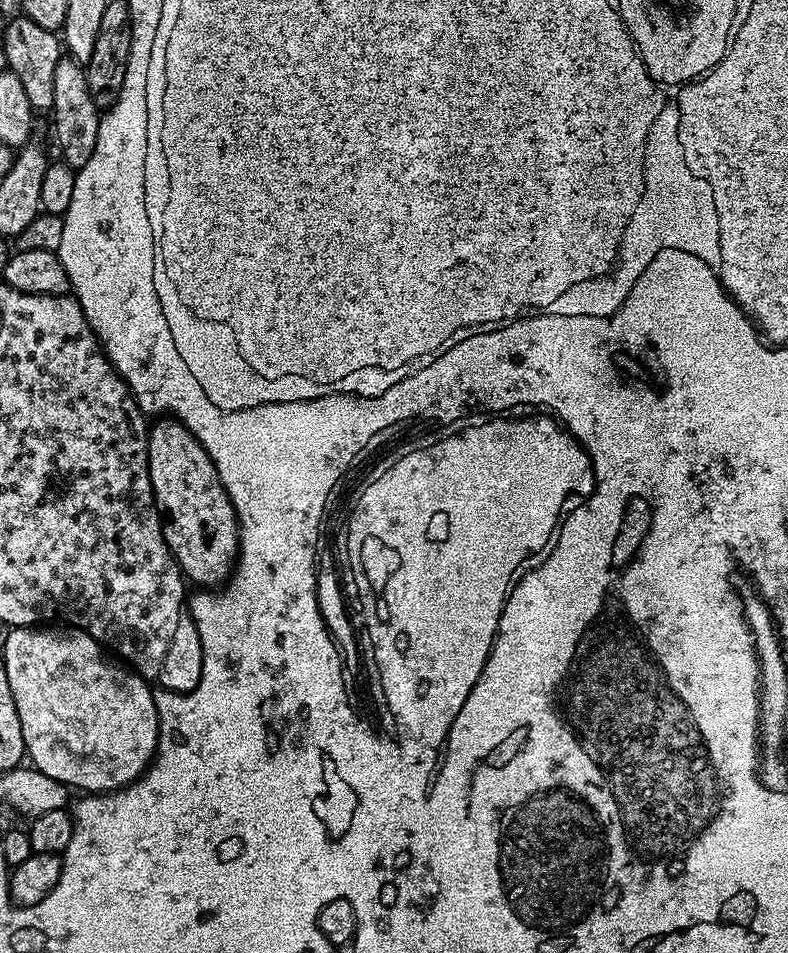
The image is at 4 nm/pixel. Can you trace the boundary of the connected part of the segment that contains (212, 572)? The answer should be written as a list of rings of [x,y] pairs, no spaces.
[[[160,418],[151,425],[148,437],[148,469],[152,483],[152,497],[160,509],[160,527],[164,530],[164,540],[181,572],[196,586],[220,586],[231,577],[233,561],[240,550],[240,522],[220,481],[220,472],[214,466],[210,454],[190,434],[186,425],[175,418]]]

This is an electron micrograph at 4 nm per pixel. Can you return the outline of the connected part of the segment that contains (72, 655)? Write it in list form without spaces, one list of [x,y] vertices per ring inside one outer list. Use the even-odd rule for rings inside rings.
[[[29,626],[26,628],[12,628],[9,636],[4,640],[4,656],[2,662],[6,666],[6,678],[10,678],[10,694],[14,694],[14,706],[18,706],[18,722],[22,722],[22,738],[24,750],[31,767],[50,778],[67,785],[69,789],[84,788],[88,794],[103,794],[115,792],[117,788],[124,788],[133,784],[140,775],[147,770],[156,755],[160,723],[153,689],[148,689],[149,681],[140,672],[125,666],[123,663],[111,664],[104,655],[106,649],[101,641],[93,638],[89,632],[71,626]]]

